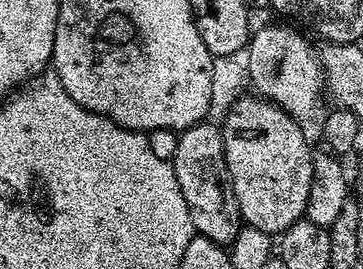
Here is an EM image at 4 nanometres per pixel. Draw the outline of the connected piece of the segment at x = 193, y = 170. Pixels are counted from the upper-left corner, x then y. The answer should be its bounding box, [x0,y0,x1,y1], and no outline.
[172,122,243,248]

